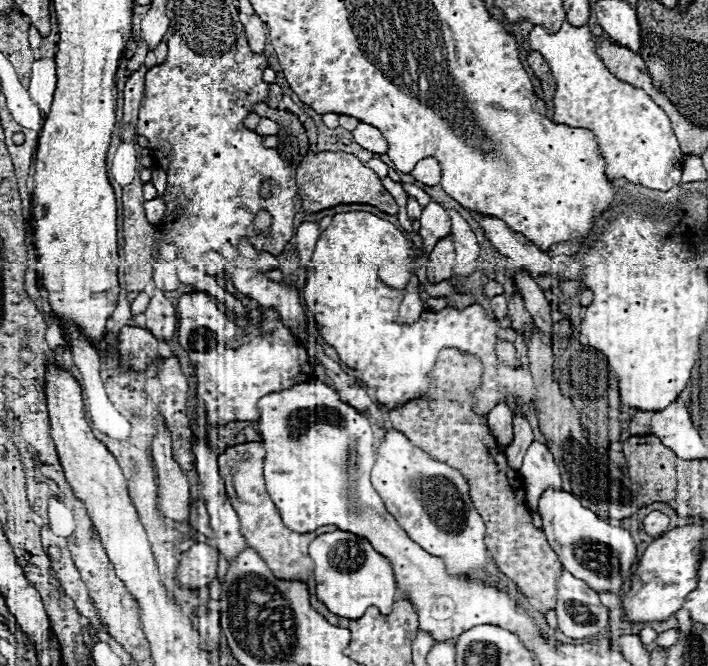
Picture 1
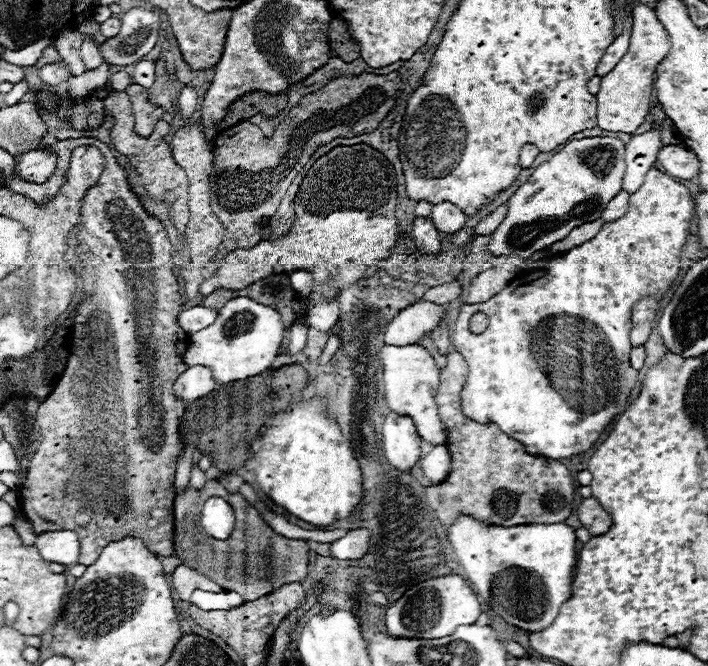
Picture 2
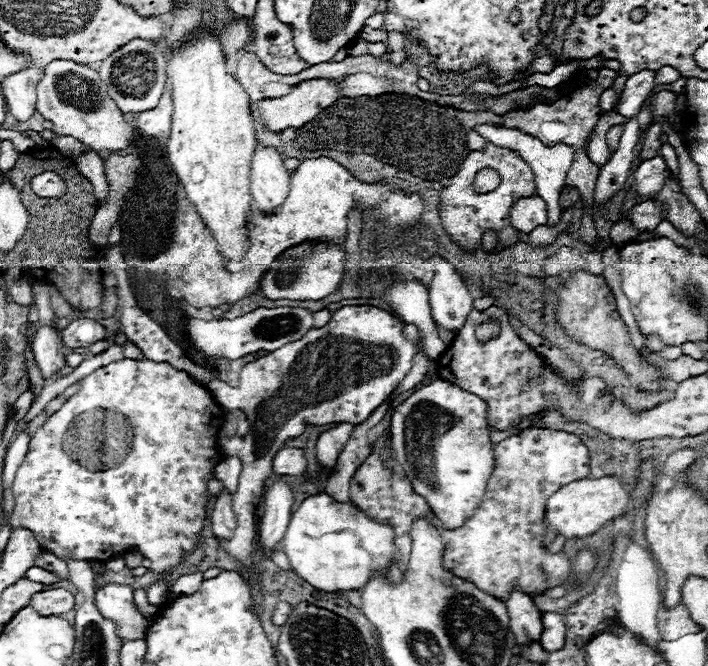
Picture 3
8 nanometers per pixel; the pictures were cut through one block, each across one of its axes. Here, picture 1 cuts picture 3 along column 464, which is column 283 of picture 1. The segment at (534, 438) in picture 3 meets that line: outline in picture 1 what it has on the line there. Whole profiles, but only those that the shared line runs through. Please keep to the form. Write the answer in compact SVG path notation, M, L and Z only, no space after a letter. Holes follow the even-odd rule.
M262 442L236 444L232 448L226 448L226 452L220 456L222 470L230 474L230 484L234 488L234 492L230 492L230 502L238 512L240 532L244 534L248 546L262 556L262 560L268 564L268 568L276 578L308 582L308 578L312 576L312 559L308 556L308 544L320 534L332 532L338 528L334 524L328 524L308 534L296 534L288 530L264 486L264 456L266 456L266 450ZM238 446L244 446L244 448L238 448Z

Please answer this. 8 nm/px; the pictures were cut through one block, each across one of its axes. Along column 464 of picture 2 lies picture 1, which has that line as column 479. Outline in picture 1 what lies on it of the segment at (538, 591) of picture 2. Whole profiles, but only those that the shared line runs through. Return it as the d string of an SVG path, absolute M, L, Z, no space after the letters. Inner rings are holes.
M390 430L378 450L372 484L408 536L432 556L440 556L450 576L472 578L486 570L490 554L484 546L484 522L472 506L468 482L460 472L432 460L424 450L412 446L402 432Z

